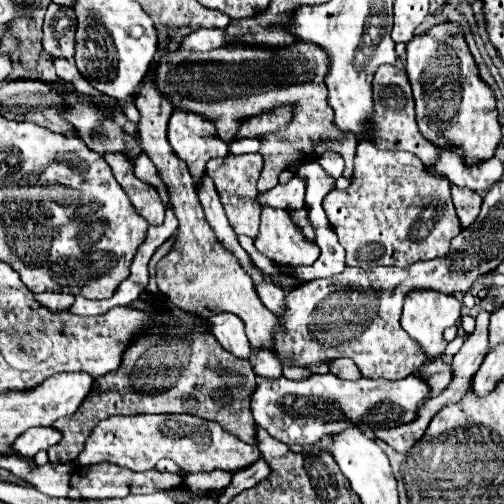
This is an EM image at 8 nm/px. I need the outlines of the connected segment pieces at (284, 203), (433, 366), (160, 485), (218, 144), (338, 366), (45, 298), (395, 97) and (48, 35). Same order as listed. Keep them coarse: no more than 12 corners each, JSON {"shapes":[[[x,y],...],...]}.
{"shapes":[[[305,178],[257,196],[261,206],[299,210],[305,204]],[[443,358],[423,364],[415,374],[431,386],[431,396],[453,376]],[[111,462],[71,480],[83,498],[125,498],[173,490],[179,476],[133,472]],[[175,108],[169,142],[195,182],[229,146],[211,120]],[[345,357],[333,360],[329,372],[343,380],[361,378],[355,362]],[[37,294],[37,302],[51,310],[67,310],[71,294]],[[381,66],[373,80],[375,128],[383,150],[423,164],[437,148],[415,122],[407,74]],[[49,4],[43,50],[73,60],[77,18]]]}

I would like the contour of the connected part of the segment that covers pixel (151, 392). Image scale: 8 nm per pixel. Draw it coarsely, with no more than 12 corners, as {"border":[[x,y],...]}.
{"border":[[143,296],[153,324],[79,412],[53,424],[73,462],[111,414],[193,414],[255,444],[251,362]]}

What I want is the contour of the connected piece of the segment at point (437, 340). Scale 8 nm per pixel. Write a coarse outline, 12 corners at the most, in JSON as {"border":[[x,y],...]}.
{"border":[[411,290],[403,330],[429,358],[445,350],[443,330],[457,324],[453,294]]}

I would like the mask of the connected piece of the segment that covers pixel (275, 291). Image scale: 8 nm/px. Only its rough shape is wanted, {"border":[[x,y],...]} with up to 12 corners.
{"border":[[263,280],[255,284],[265,306],[279,316],[285,292]]}

